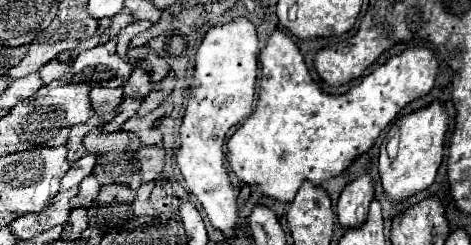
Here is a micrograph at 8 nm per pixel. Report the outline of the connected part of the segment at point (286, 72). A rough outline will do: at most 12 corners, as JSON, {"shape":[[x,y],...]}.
{"shape":[[280,31],[228,139],[244,185],[292,203],[374,147],[438,61],[406,49],[332,97]]}

